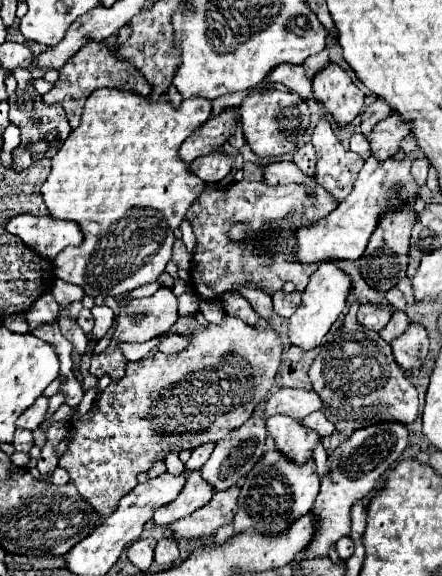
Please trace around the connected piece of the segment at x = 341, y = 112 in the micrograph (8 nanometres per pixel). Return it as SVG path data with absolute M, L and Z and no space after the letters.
M335 62L319 70L313 78L313 92L339 126L349 124L363 108L365 94L353 84L349 74Z

